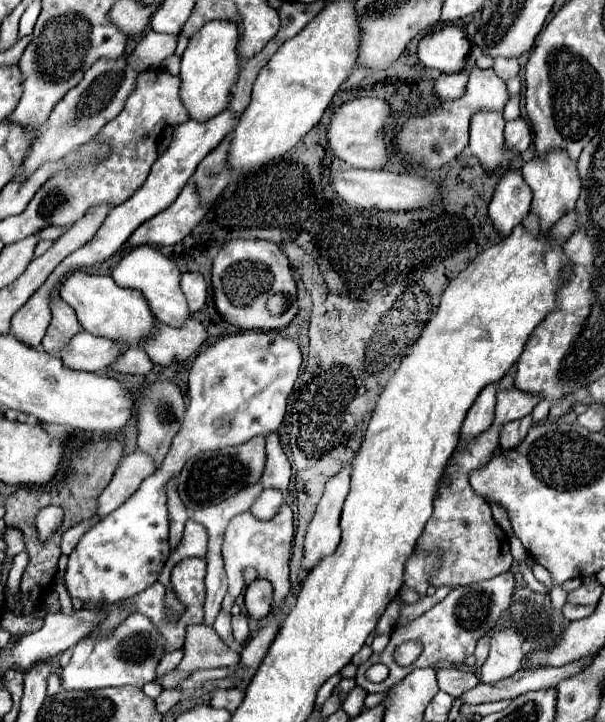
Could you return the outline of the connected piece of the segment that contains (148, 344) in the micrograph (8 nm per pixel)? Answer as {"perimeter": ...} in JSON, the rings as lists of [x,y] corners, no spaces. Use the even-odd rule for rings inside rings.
{"perimeter":[[[189,319],[183,327],[167,327],[165,323],[159,323],[157,333],[143,343],[143,349],[153,363],[167,367],[175,361],[187,361],[205,341],[205,327],[199,321]]]}

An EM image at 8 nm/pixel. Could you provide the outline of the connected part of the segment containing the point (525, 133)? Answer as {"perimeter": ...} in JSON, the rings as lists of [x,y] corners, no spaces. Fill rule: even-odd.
{"perimeter":[[[523,117],[505,123],[505,137],[507,137],[507,147],[521,153],[533,143],[533,131]]]}

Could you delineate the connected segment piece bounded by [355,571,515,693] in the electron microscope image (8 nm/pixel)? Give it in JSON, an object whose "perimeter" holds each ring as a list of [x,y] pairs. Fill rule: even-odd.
{"perimeter":[[[509,571],[501,573],[493,579],[487,579],[487,581],[455,587],[443,601],[433,605],[429,611],[425,611],[413,623],[409,623],[403,629],[395,629],[389,645],[385,647],[385,651],[383,653],[373,653],[369,657],[369,661],[359,665],[359,671],[357,671],[357,677],[355,677],[357,685],[363,687],[367,693],[381,693],[381,691],[387,691],[387,687],[399,683],[403,677],[407,677],[409,671],[413,671],[417,667],[431,667],[437,661],[447,661],[451,665],[463,665],[463,661],[469,655],[473,655],[477,639],[483,637],[497,623],[497,619],[511,607],[513,587],[515,587],[515,579],[513,579],[513,573],[509,573]],[[405,641],[419,641],[423,645],[423,655],[419,655],[419,659],[415,663],[411,663],[409,667],[401,667],[393,659],[395,649]],[[375,663],[385,663],[389,667],[389,677],[379,685],[369,683],[365,679],[365,671]]]}

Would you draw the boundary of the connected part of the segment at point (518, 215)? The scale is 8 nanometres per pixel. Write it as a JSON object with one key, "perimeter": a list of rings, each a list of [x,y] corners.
{"perimeter":[[[507,171],[497,183],[493,199],[489,203],[489,217],[501,237],[511,235],[515,225],[521,225],[529,213],[531,191],[525,185],[521,171]]]}

